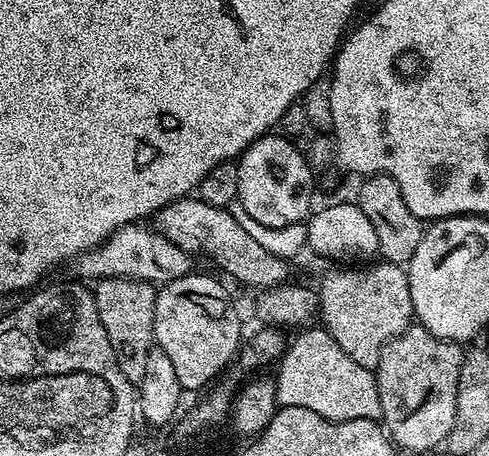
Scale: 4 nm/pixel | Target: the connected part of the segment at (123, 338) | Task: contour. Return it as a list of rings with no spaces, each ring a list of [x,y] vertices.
[[[100,278],[94,283],[93,293],[101,328],[105,328],[105,336],[113,344],[113,356],[117,356],[117,368],[121,368],[125,380],[138,384],[145,376],[145,363],[155,340],[156,287],[136,278]]]

